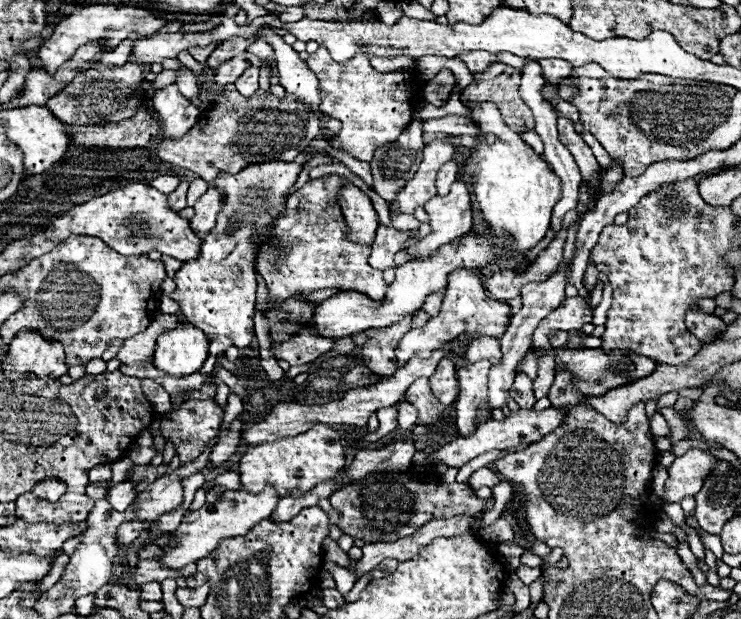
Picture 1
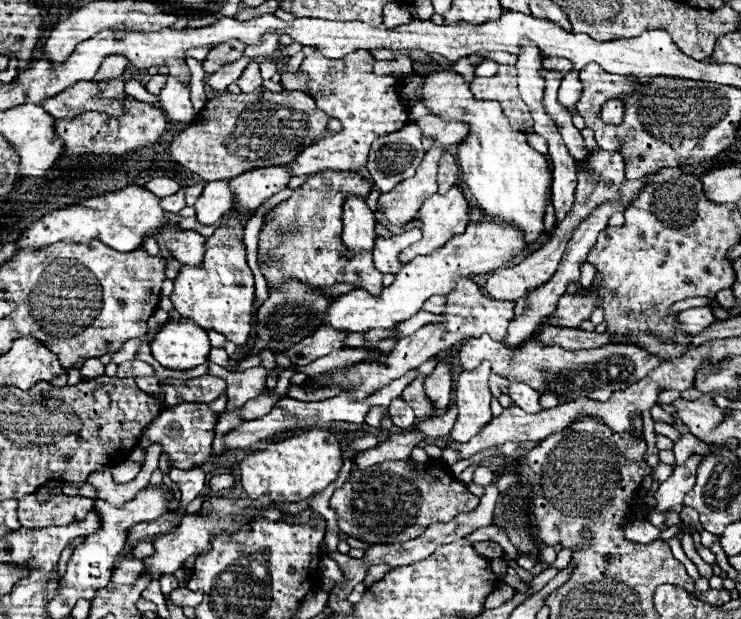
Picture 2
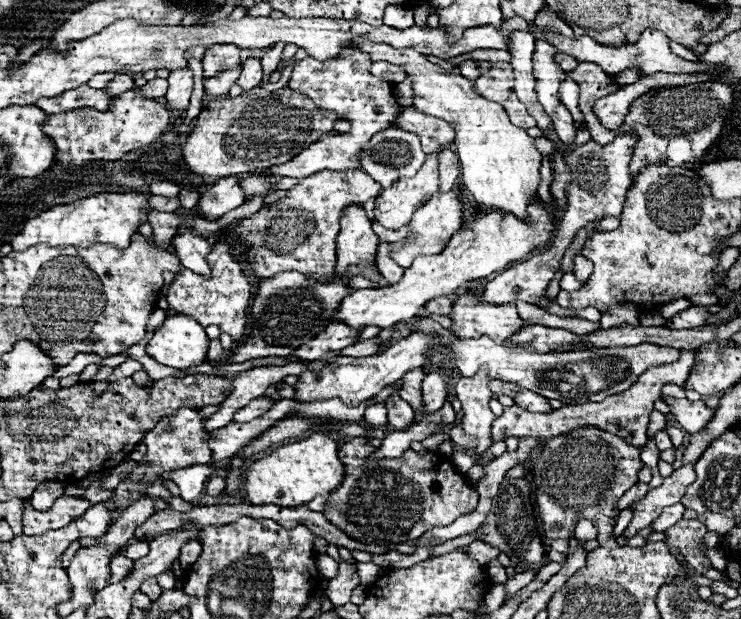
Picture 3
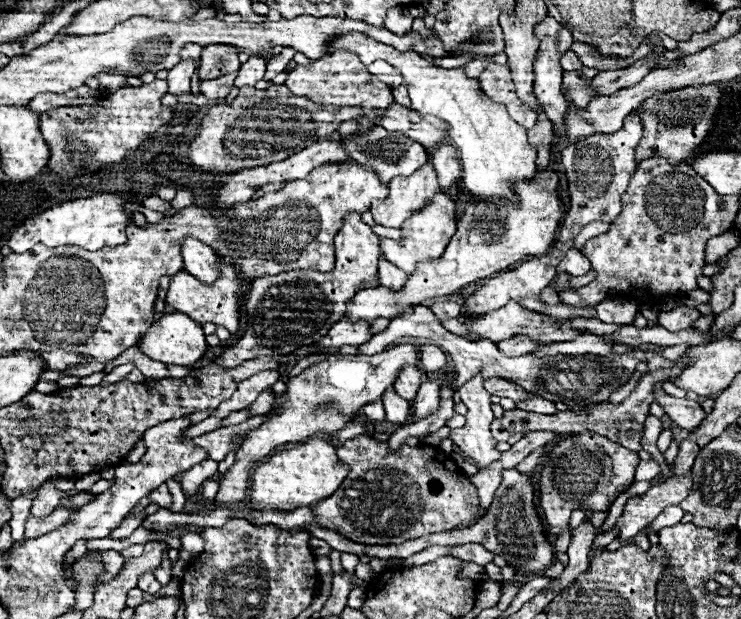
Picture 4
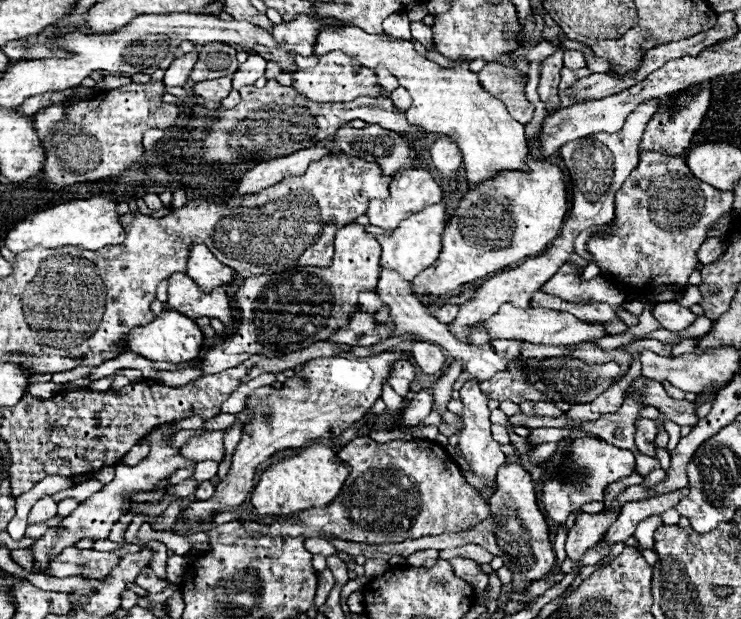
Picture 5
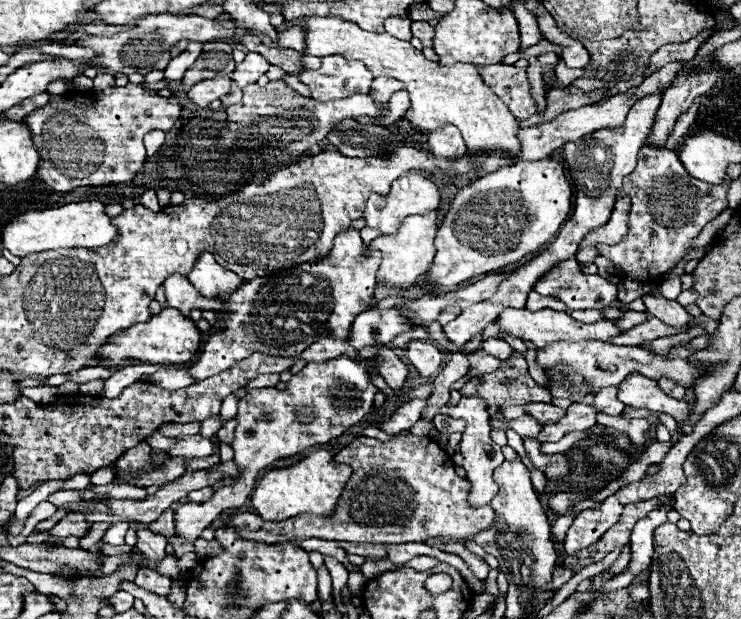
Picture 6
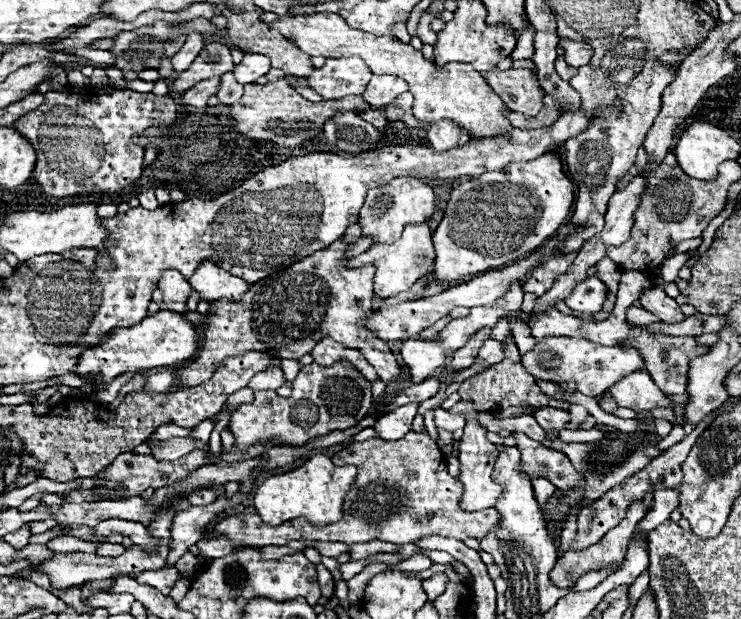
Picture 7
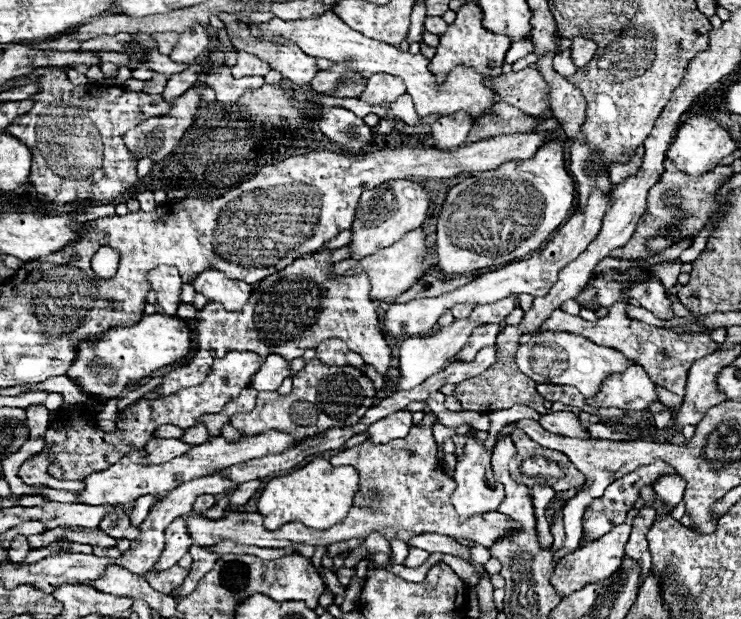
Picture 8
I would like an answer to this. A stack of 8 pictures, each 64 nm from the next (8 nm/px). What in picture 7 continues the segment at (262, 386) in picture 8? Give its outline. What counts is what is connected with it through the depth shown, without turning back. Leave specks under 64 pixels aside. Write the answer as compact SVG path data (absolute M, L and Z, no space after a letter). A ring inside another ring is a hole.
M274 358L272 364L264 371L258 372L248 387L252 390L276 390L285 383L284 374L281 368L281 359Z

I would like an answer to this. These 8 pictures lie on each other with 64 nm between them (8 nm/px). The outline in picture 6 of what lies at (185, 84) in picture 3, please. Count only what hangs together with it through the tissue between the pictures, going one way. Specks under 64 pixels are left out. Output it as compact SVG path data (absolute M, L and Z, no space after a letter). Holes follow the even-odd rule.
M190 42L188 48L180 56L170 60L168 68L164 70L164 80L166 82L180 82L184 72L194 66L194 62L200 56L200 52L202 52L202 44L200 42Z

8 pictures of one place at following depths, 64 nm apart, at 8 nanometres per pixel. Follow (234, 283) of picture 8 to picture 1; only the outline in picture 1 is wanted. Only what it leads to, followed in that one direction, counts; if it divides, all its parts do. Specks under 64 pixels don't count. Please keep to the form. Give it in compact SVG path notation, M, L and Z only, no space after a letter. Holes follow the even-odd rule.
M142 182L122 186L104 196L96 196L86 204L74 206L70 212L60 214L46 224L46 234L52 240L64 240L72 234L96 236L124 256L140 256L158 250L180 262L194 260L200 254L202 244L202 240L190 230L190 222L178 212L168 210L168 196Z

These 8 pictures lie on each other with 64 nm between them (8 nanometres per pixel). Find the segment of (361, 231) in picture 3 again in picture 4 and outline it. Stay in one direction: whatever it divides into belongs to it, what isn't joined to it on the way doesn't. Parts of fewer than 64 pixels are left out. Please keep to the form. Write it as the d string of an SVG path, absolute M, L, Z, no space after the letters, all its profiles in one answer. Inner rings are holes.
M350 212L344 216L344 224L334 242L336 266L330 274L320 274L316 270L290 270L252 280L252 288L244 296L244 334L236 340L236 344L222 348L222 352L212 362L214 366L232 368L256 356L292 354L302 346L318 342L324 334L328 334L332 324L344 318L346 302L352 300L352 296L360 290L360 284L364 280L376 280L380 238L366 222L362 222L362 214Z

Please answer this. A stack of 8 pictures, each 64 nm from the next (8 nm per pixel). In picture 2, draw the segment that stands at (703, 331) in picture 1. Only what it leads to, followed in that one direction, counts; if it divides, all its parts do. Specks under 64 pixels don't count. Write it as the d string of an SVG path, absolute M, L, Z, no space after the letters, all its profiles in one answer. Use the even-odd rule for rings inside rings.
M688 308L678 314L678 320L680 320L680 328L692 336L700 334L710 324L716 322L712 308Z

